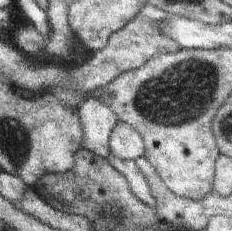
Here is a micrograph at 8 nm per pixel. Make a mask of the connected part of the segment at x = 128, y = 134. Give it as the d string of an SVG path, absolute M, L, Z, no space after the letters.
M118 121L112 130L108 146L120 160L136 160L144 157L145 144L142 136L130 124Z

